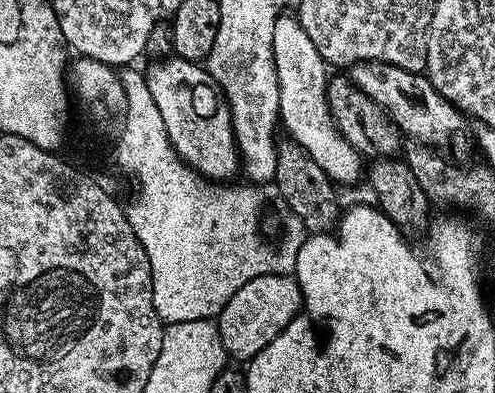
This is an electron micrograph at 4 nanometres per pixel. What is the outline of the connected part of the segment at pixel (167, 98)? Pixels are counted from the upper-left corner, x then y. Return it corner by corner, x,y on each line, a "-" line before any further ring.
176,55
154,60
152,64
145,73
145,82
163,115
163,127
171,147
186,165
214,183
236,178
233,176
238,176
239,158
229,104
211,79
208,68

